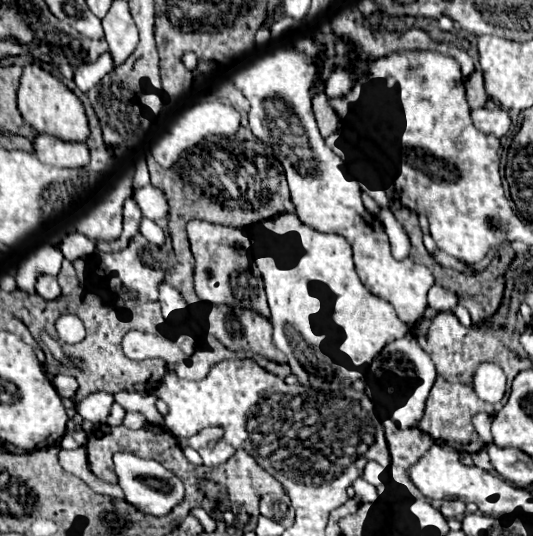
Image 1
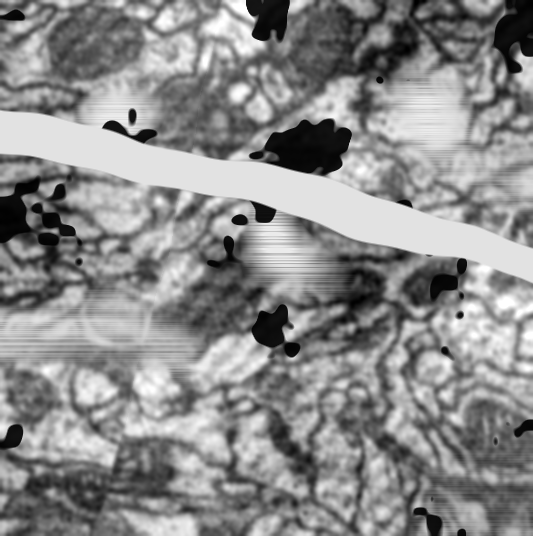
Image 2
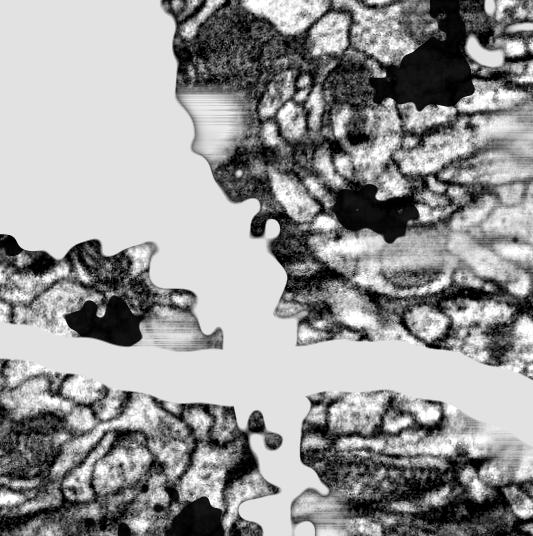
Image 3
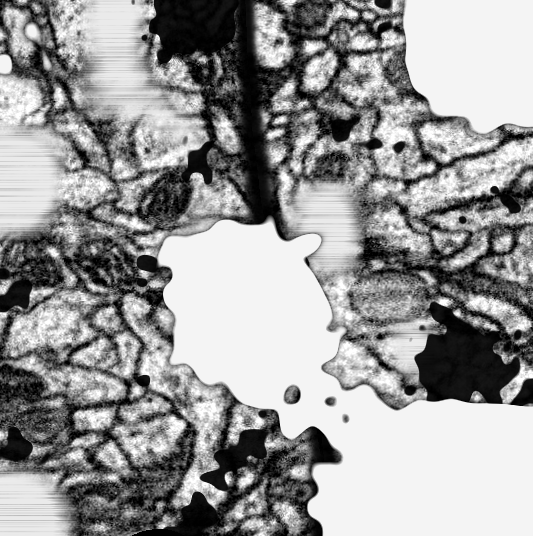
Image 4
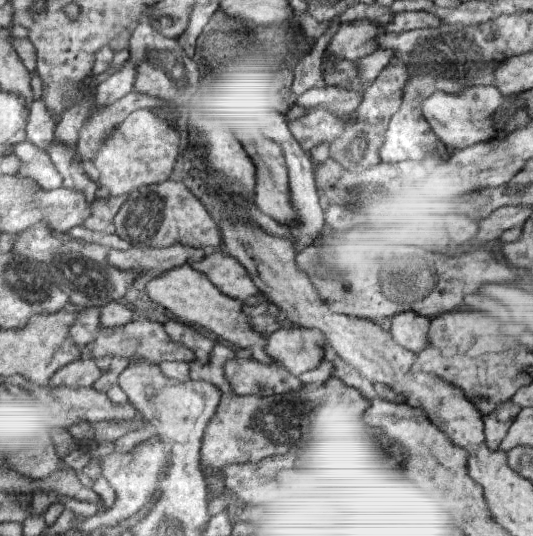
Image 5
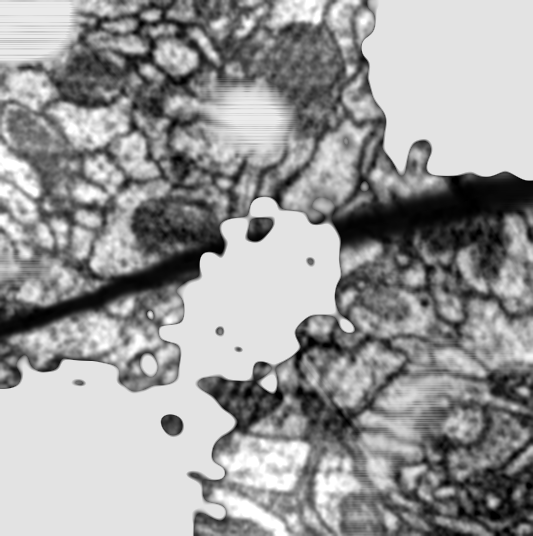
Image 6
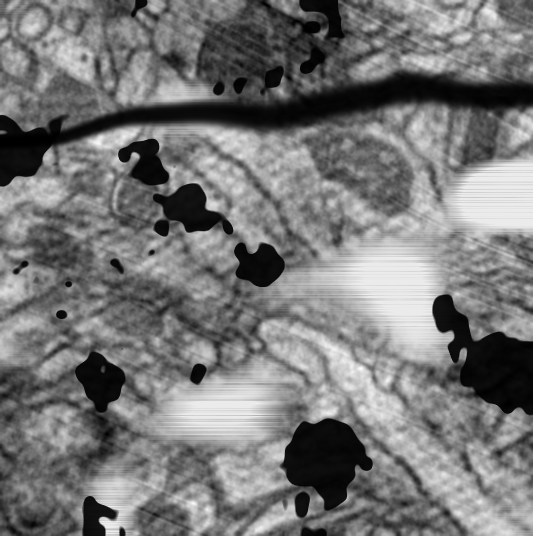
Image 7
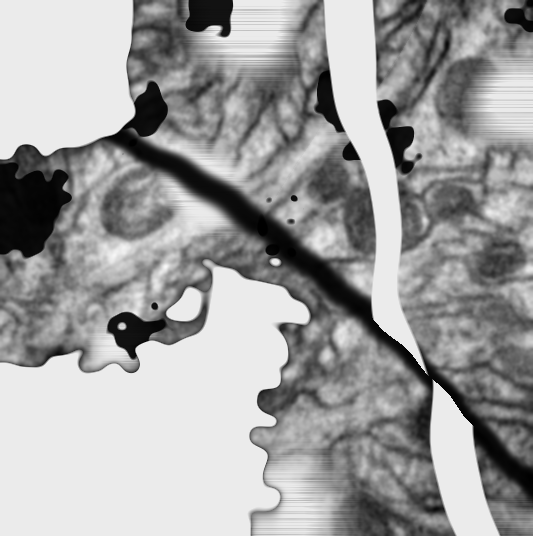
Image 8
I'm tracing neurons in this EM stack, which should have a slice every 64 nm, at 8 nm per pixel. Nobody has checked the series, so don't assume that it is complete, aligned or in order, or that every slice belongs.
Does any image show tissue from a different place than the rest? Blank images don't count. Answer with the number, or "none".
1

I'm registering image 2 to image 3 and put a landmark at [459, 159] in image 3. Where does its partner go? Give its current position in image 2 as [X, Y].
[70, 220]

